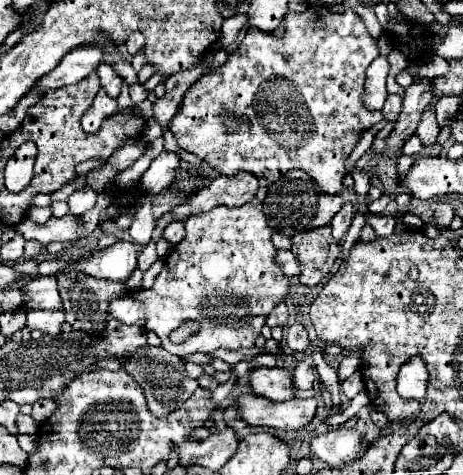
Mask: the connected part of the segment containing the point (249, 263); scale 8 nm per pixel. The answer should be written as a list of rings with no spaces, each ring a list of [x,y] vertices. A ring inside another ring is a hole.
[[[254,199],[252,203],[238,207],[238,209],[226,209],[216,207],[208,213],[192,215],[186,219],[186,237],[175,245],[168,254],[164,263],[164,269],[160,277],[156,279],[152,289],[134,291],[120,299],[110,301],[110,315],[122,323],[128,325],[142,325],[144,329],[154,331],[162,343],[164,349],[186,357],[192,353],[212,353],[216,349],[240,349],[240,347],[252,347],[256,343],[256,337],[260,335],[264,323],[252,323],[254,317],[268,317],[270,311],[288,297],[290,289],[290,277],[282,273],[282,267],[276,263],[276,249],[272,245],[272,229],[268,227],[268,221],[262,213],[262,203]],[[184,321],[196,321],[198,331],[188,337],[188,341],[180,345],[172,345],[168,335],[182,327]]]

